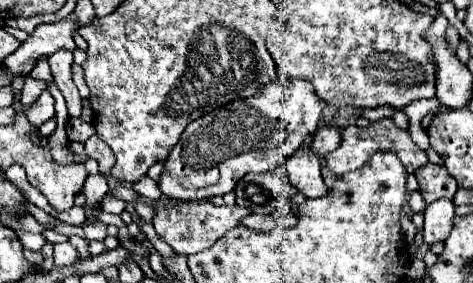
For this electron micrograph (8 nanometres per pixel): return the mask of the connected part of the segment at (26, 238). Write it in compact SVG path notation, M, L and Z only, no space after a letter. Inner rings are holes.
M17 231L16 234L19 237L24 248L32 251L39 251L42 246L47 242L44 236L40 233L23 233L22 231Z

